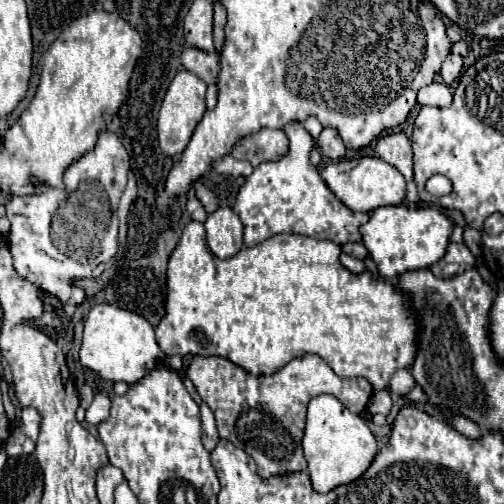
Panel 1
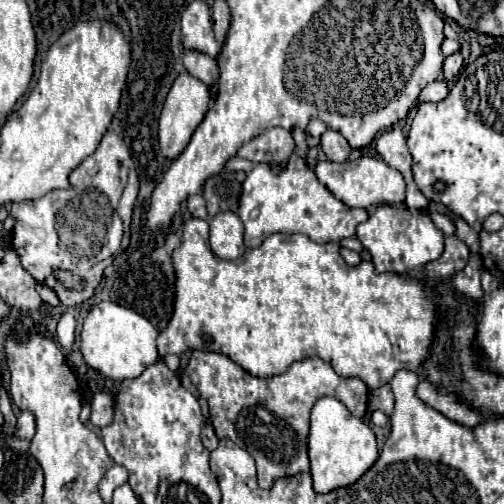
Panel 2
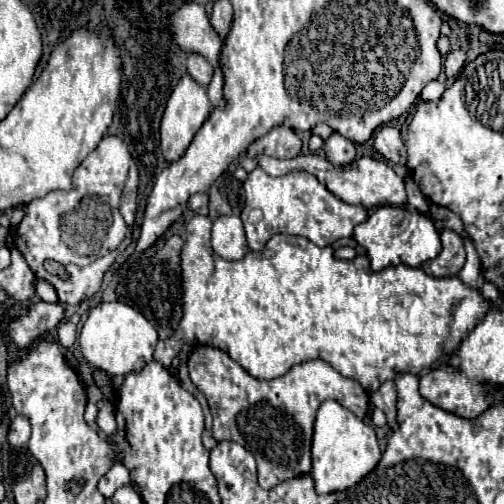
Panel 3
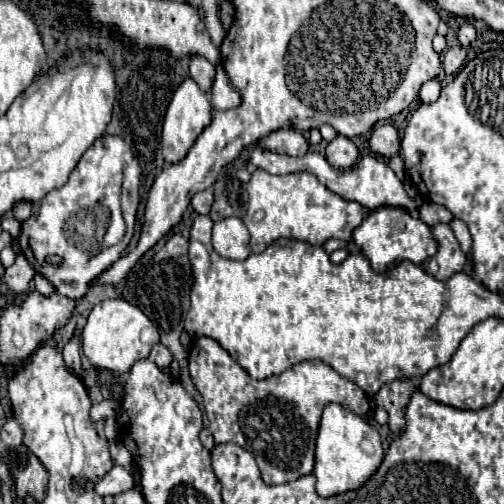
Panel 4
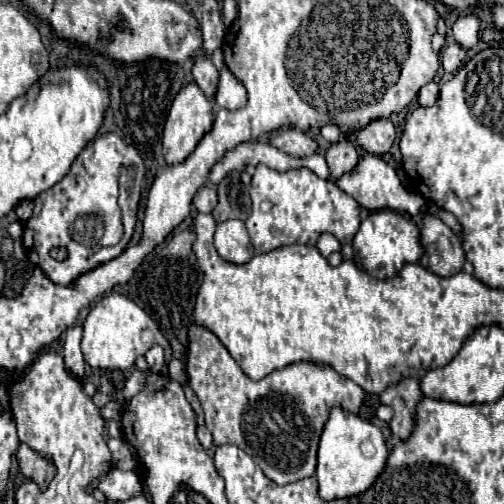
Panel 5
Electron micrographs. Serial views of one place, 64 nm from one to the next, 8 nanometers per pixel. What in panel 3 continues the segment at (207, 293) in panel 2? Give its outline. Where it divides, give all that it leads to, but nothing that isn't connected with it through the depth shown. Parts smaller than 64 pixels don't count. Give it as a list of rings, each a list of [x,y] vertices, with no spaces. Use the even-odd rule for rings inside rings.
[[[194,216],[186,224],[186,242],[184,242],[184,248],[180,252],[180,268],[182,268],[182,318],[180,318],[176,330],[166,340],[158,340],[156,350],[154,350],[154,358],[160,360],[160,364],[164,364],[164,366],[170,366],[170,360],[182,350],[184,344],[202,344],[202,346],[220,348],[234,362],[238,362],[248,374],[252,374],[258,380],[278,378],[284,372],[288,372],[294,364],[320,358],[320,360],[328,362],[342,376],[360,382],[368,392],[376,392],[382,382],[394,380],[400,372],[412,372],[412,374],[418,376],[424,370],[428,370],[436,362],[436,356],[440,356],[440,348],[444,348],[444,344],[452,344],[452,350],[454,350],[460,344],[460,340],[464,340],[472,332],[472,328],[484,318],[484,314],[490,308],[490,304],[482,298],[482,294],[478,290],[474,290],[474,288],[464,286],[458,280],[458,276],[452,276],[452,278],[434,278],[434,276],[428,276],[422,268],[408,268],[408,266],[396,266],[396,268],[386,268],[382,272],[372,272],[370,260],[366,256],[358,256],[352,262],[340,260],[340,258],[334,256],[334,248],[332,246],[318,248],[308,238],[288,236],[288,234],[276,234],[276,236],[272,236],[260,252],[252,252],[250,250],[238,262],[224,260],[224,276],[217,276],[218,262],[214,260],[214,252],[210,250],[210,246],[204,240],[204,238],[210,238],[210,228],[212,228],[212,222],[206,216]]]

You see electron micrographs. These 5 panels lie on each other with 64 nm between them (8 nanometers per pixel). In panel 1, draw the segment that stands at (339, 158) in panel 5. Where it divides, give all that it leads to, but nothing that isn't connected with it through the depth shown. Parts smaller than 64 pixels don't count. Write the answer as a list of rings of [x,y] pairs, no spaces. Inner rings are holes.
[[[324,128],[322,134],[318,136],[318,148],[322,150],[324,156],[328,156],[330,160],[338,160],[344,156],[344,144],[340,140],[340,134],[334,128]]]

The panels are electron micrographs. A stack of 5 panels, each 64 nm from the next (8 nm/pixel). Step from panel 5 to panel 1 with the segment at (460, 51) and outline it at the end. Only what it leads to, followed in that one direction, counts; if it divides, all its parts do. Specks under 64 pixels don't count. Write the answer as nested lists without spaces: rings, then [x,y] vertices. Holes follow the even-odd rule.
[[[448,54],[446,60],[444,60],[444,64],[442,64],[442,70],[440,70],[442,80],[444,80],[446,84],[452,84],[452,82],[460,76],[462,64],[464,64],[464,60],[462,60],[460,54]]]

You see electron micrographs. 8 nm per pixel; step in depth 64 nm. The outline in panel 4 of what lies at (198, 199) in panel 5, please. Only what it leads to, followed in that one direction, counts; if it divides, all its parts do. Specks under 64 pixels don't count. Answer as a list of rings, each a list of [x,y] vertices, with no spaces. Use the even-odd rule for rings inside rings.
[[[204,190],[204,192],[198,192],[194,198],[192,198],[192,208],[198,212],[198,214],[208,214],[210,212],[210,204],[212,204],[212,190]]]

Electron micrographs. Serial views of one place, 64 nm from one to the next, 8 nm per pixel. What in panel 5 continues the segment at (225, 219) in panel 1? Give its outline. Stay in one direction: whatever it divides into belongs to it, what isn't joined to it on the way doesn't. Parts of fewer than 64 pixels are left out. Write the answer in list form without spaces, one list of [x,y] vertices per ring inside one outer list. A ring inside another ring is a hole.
[[[226,220],[216,224],[214,246],[226,262],[244,264],[252,258],[250,236],[242,220]]]

